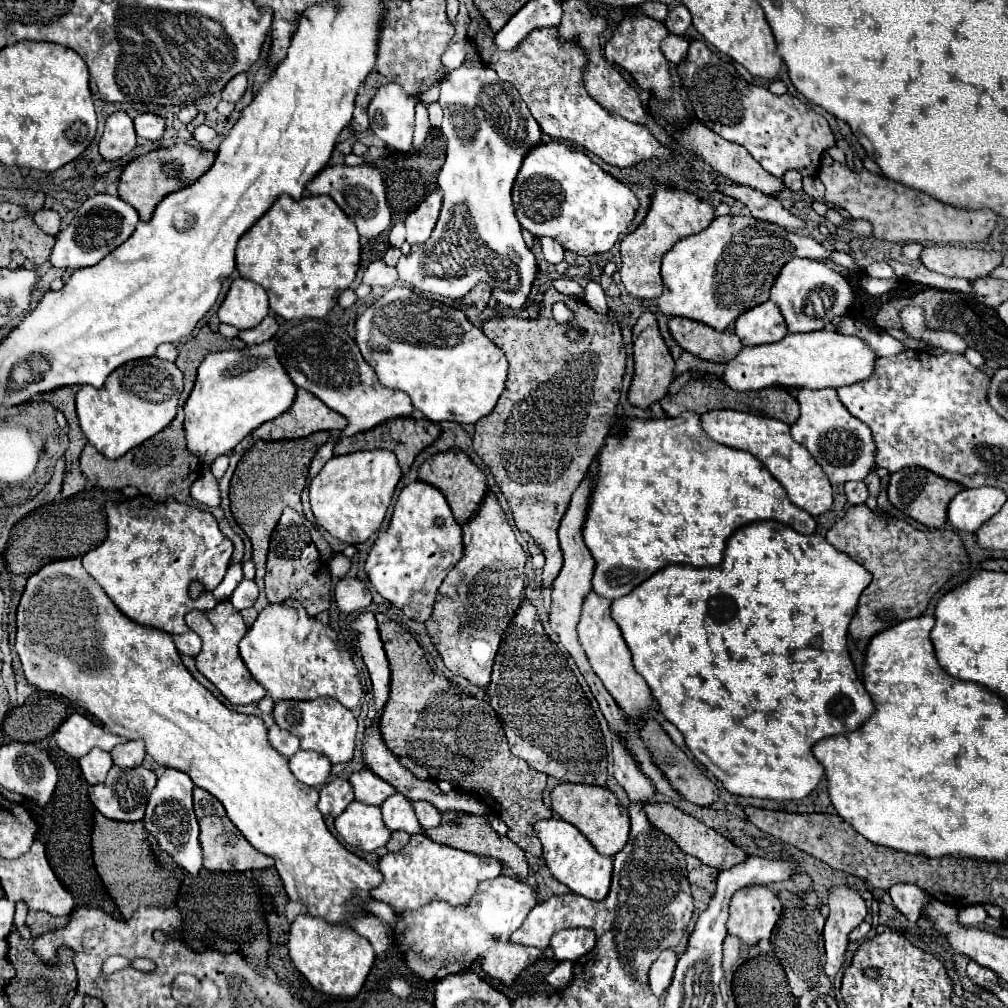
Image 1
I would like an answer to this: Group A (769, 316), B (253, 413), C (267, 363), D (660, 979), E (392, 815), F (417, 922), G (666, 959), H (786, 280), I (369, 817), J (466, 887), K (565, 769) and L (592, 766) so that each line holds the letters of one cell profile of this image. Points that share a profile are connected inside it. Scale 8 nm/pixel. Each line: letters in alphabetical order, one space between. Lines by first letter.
A
B C
D G
E
F
H
I
J
K L

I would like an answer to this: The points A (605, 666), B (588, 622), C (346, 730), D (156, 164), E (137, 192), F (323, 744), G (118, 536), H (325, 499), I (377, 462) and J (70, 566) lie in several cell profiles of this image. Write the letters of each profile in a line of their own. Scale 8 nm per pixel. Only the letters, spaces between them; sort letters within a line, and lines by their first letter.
A B
C F
D E
G
H I
J

